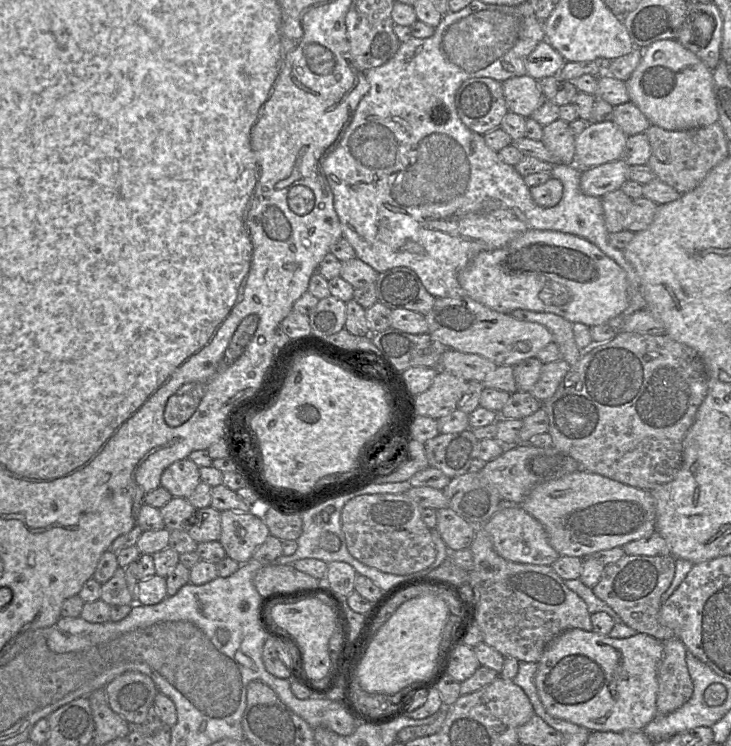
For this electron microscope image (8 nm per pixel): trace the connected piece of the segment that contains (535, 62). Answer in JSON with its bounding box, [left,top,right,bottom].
[526,40,565,79]

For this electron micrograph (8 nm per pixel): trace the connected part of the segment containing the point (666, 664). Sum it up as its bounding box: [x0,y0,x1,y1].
[657,638,693,715]

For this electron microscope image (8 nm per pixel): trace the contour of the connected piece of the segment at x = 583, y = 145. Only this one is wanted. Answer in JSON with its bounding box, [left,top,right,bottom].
[575,121,627,169]

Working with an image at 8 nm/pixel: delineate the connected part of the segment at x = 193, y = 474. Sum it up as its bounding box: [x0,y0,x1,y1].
[160,458,200,498]

